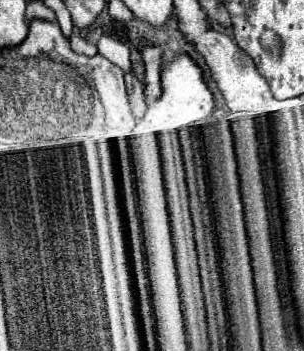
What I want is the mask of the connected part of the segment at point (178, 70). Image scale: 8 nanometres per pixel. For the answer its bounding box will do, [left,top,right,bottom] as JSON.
[141,54,215,134]

